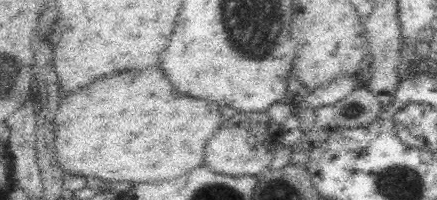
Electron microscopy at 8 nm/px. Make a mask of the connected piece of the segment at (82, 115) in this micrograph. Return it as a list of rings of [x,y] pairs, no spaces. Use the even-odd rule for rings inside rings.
[[[146,68],[142,72],[120,72],[114,74],[114,78],[106,76],[86,88],[80,88],[78,92],[70,92],[55,112],[54,145],[64,172],[110,182],[160,182],[174,180],[202,166],[206,142],[212,139],[214,132],[218,132],[223,121],[224,116],[218,104],[180,94],[168,82],[162,70]],[[174,132],[184,132],[186,140],[174,140]]]

